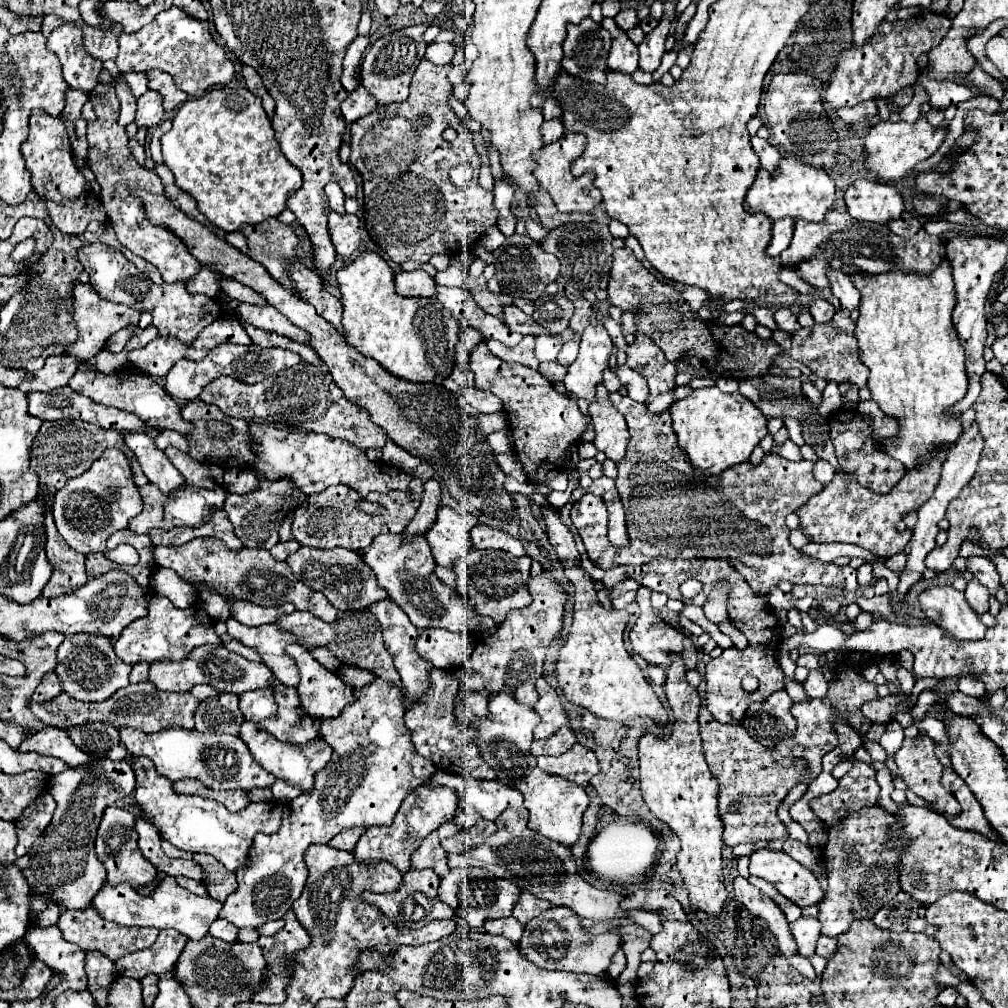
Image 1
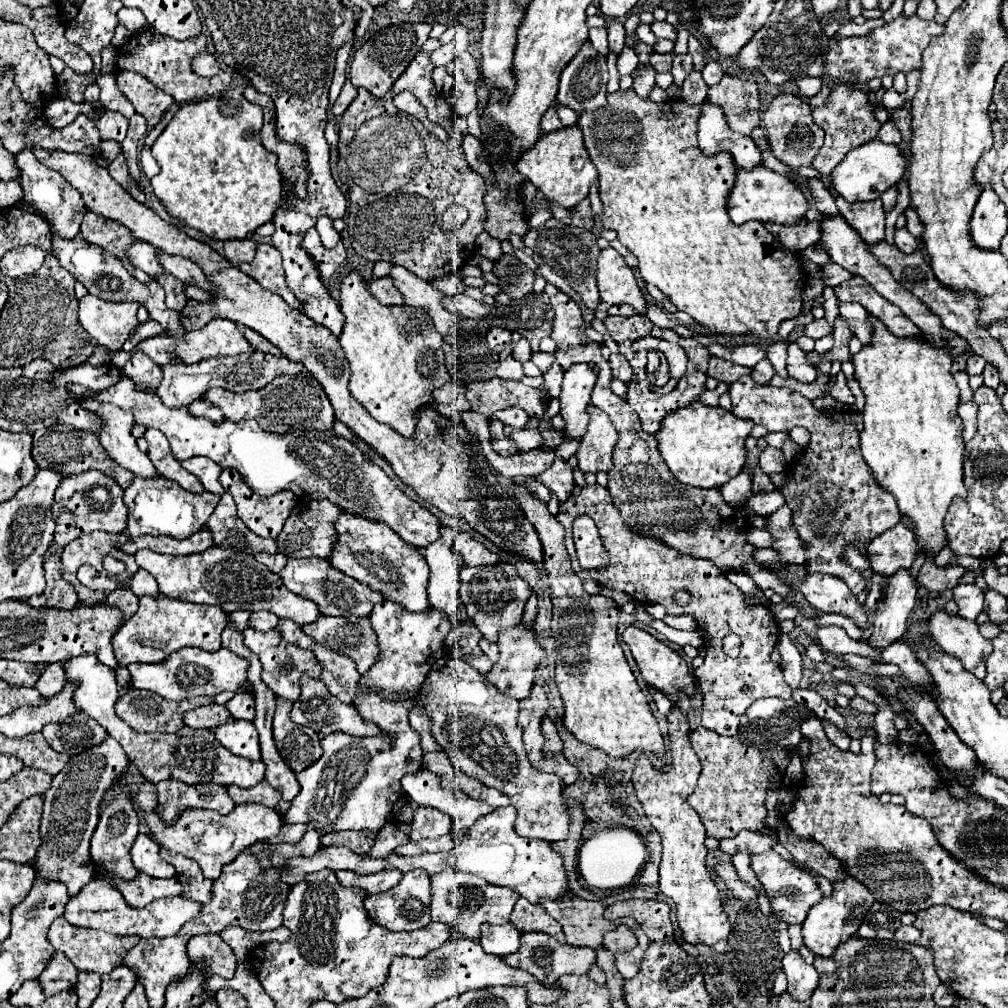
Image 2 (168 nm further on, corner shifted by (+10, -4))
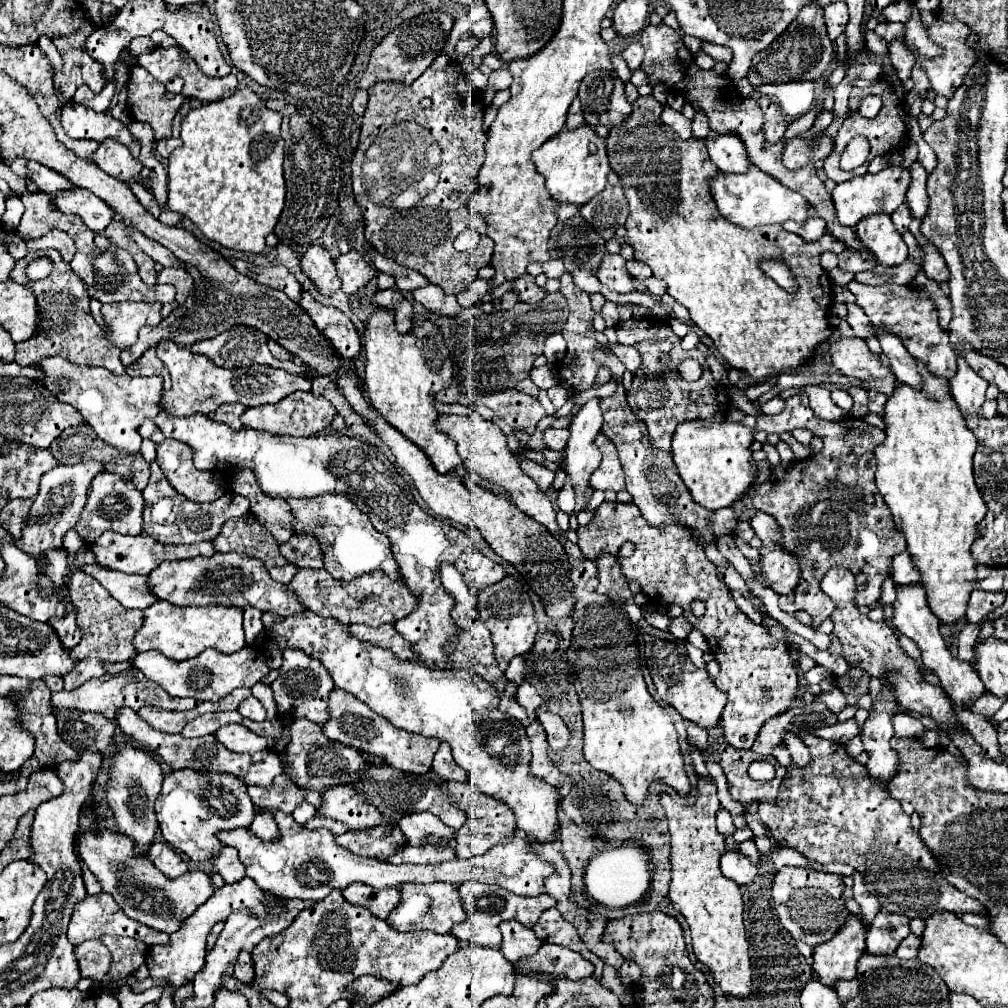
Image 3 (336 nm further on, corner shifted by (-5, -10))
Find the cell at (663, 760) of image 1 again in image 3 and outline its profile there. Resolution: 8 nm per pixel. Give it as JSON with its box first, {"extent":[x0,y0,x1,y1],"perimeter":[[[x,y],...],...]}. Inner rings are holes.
{"extent":[660,776,752,998],"perimeter":[[[698,776],[698,794],[692,806],[676,804],[674,798],[666,792],[660,794],[660,804],[666,810],[668,828],[672,834],[670,900],[674,908],[686,916],[696,958],[712,970],[714,980],[724,990],[724,994],[742,998],[750,994],[752,970],[742,918],[744,908],[740,888],[738,884],[724,878],[718,866],[720,856],[724,854],[724,838],[716,830],[716,812],[720,810],[716,782]]]}

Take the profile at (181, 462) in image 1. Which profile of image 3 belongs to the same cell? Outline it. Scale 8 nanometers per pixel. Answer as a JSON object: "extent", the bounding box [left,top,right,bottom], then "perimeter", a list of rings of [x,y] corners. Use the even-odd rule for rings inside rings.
{"extent":[156,440,224,502],"perimeter":[[[164,440],[156,448],[158,466],[172,482],[172,486],[194,502],[212,502],[224,494],[216,474],[210,470],[196,470],[192,464],[192,450],[180,440]]]}

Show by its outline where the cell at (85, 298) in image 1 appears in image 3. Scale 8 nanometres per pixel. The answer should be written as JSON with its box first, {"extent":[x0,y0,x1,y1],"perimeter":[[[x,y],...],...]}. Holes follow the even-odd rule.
{"extent":[104,302,162,350],"perimeter":[[[122,302],[122,304],[104,304],[104,334],[120,350],[128,350],[138,342],[138,332],[142,326],[156,326],[162,316],[160,308],[146,302]]]}

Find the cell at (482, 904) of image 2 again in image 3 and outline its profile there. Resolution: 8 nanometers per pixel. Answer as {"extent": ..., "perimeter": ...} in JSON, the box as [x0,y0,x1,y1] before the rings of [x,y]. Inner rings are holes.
{"extent":[450,882,556,948],"perimeter":[[[464,882],[458,886],[458,892],[460,892],[462,906],[464,906],[464,912],[468,918],[460,924],[454,924],[450,934],[456,936],[460,942],[472,942],[472,944],[492,946],[492,948],[500,946],[498,924],[502,920],[516,920],[522,926],[532,928],[544,910],[556,906],[556,900],[548,894],[540,894],[536,898],[524,898],[524,896],[516,896],[516,894],[512,894],[500,886],[488,886],[482,882]]]}

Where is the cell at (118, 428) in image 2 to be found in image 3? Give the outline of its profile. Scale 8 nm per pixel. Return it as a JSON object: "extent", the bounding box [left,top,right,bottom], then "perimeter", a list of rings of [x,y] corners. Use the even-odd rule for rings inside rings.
{"extent":[40,356,164,454],"perimeter":[[[60,356],[44,360],[40,368],[44,370],[42,382],[48,390],[52,390],[62,402],[72,404],[106,444],[128,454],[136,454],[140,450],[142,436],[138,434],[138,426],[144,420],[156,418],[160,412],[160,400],[164,394],[162,378],[132,378],[128,374],[118,376],[104,368],[72,366]]]}

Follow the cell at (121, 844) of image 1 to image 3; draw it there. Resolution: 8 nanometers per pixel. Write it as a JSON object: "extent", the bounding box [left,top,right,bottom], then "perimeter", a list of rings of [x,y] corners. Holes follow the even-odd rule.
{"extent":[108,746,162,856],"perimeter":[[[120,746],[114,758],[114,766],[110,770],[108,782],[108,804],[112,806],[114,820],[118,824],[118,832],[128,836],[134,842],[134,854],[142,856],[150,848],[154,834],[158,830],[158,820],[154,814],[154,802],[162,788],[162,770],[152,754],[146,750],[138,750],[134,746]]]}

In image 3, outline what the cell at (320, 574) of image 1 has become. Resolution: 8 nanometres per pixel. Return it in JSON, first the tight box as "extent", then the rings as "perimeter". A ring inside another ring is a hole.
{"extent":[290,568,416,626],"perimeter":[[[300,568],[290,582],[290,588],[300,596],[300,602],[304,602],[308,610],[324,618],[336,618],[342,624],[380,626],[408,616],[412,606],[416,606],[416,598],[412,598],[406,584],[394,582],[386,574],[364,574],[360,578],[354,578],[352,582],[344,582],[330,578],[330,574],[322,568]]]}

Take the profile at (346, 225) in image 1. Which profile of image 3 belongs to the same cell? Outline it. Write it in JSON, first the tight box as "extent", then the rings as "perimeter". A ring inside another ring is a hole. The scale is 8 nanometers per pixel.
{"extent":[300,244,340,296],"perimeter":[[[318,244],[308,246],[308,250],[300,258],[300,266],[302,266],[304,274],[316,282],[316,286],[322,294],[330,296],[340,288],[338,270],[326,248],[322,248]]]}

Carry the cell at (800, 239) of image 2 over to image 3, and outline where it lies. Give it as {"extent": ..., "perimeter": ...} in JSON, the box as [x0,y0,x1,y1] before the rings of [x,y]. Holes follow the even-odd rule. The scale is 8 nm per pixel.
{"extent":[784,218,826,242],"perimeter":[[[808,218],[804,224],[796,224],[796,222],[784,222],[784,230],[794,232],[798,236],[802,236],[804,240],[812,242],[812,240],[820,240],[826,234],[826,222],[822,218]]]}

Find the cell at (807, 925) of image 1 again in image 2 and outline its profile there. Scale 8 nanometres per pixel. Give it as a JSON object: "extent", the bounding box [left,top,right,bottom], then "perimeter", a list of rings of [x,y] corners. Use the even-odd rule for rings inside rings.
{"extent":[783,950,819,1002],"perimeter":[[[791,950],[785,958],[783,958],[783,970],[787,974],[787,992],[799,1000],[799,1002],[807,1002],[811,998],[811,994],[815,992],[815,988],[819,986],[819,974],[813,966],[805,964],[803,958],[799,956],[799,952]]]}

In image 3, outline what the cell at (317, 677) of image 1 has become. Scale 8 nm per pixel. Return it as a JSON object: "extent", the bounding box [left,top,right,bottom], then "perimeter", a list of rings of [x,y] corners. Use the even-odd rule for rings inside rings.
{"extent":[322,688,440,774],"perimeter":[[[334,688],[328,696],[328,710],[330,718],[322,724],[322,732],[328,740],[342,742],[350,748],[356,748],[360,752],[370,752],[386,760],[388,766],[402,770],[402,772],[412,772],[412,774],[426,774],[432,766],[432,758],[440,746],[438,738],[426,738],[422,734],[414,734],[402,728],[396,728],[388,724],[382,716],[374,714],[364,702],[356,700],[352,694]]]}

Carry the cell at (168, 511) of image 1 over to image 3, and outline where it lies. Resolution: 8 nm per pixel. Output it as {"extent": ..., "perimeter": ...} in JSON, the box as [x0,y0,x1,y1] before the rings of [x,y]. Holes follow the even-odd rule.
{"extent":[144,462,250,544],"perimeter":[[[156,462],[150,464],[150,480],[144,488],[144,534],[152,536],[160,544],[194,544],[202,540],[214,540],[226,520],[242,516],[250,510],[248,498],[240,494],[224,494],[210,504],[196,504],[178,494],[168,478],[162,474]]]}

